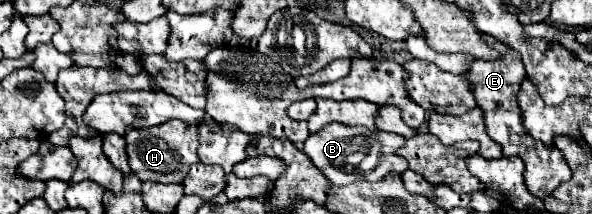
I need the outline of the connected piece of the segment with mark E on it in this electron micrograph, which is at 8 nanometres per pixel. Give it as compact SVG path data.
M484 36L484 38L488 40L488 44L498 48L498 52L502 56L498 60L474 60L472 68L468 72L468 82L472 84L476 102L484 112L488 134L492 136L492 140L496 140L502 146L504 156L520 156L524 160L524 164L526 164L524 180L526 180L530 194L534 194L536 198L546 198L548 194L552 194L552 190L556 186L566 182L572 176L572 172L570 172L562 152L558 152L554 146L540 144L540 140L532 140L532 136L528 136L528 130L522 124L522 112L518 108L516 94L518 94L522 82L526 80L526 72L524 72L520 54L514 52L512 48L508 48L506 44L494 40L492 36Z

